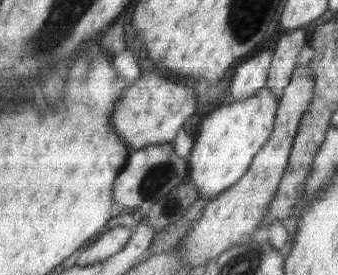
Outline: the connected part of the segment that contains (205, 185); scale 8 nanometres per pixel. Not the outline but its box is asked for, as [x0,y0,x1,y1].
[189,88,281,199]

